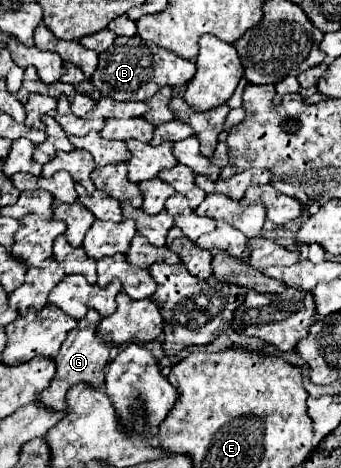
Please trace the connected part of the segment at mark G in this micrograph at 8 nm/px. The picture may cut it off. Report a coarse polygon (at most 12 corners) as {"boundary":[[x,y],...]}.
{"boundary":[[90,311],[52,357],[56,377],[40,391],[50,411],[66,407],[66,391],[102,379],[112,345],[96,337]]}

